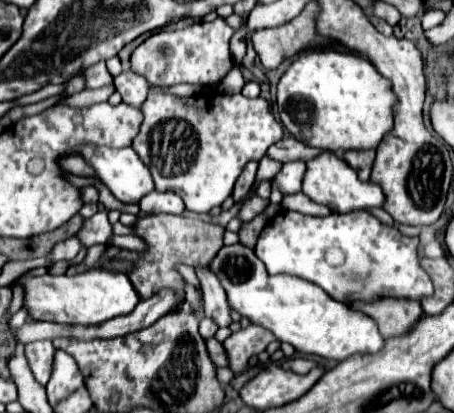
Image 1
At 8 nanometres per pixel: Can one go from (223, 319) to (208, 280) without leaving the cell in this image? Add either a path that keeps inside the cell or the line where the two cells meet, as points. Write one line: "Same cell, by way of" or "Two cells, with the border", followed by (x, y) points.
Same cell, by way of (217, 292)

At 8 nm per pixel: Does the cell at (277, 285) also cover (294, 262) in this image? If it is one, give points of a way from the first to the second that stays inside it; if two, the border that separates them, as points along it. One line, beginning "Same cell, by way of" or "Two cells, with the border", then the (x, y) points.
Two cells, with the border (254, 251), (256, 256), (266, 265), (269, 275), (298, 276), (299, 279), (307, 280), (307, 283), (317, 284), (323, 291)

